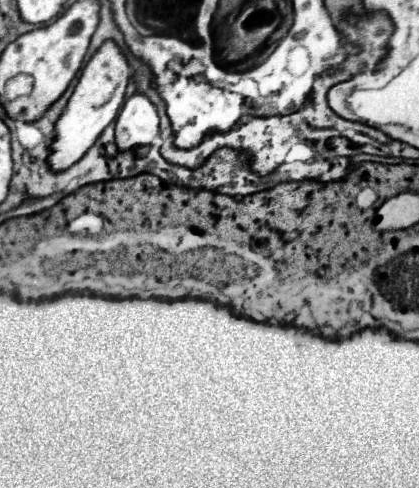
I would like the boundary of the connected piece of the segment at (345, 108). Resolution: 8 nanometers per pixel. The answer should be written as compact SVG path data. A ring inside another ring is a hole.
M345 81L345 83L341 83L341 85L335 85L335 87L329 91L329 95L327 95L331 109L333 109L335 113L339 113L341 117L353 117L349 105L347 105L347 101L345 101L347 97L349 97L349 81Z

